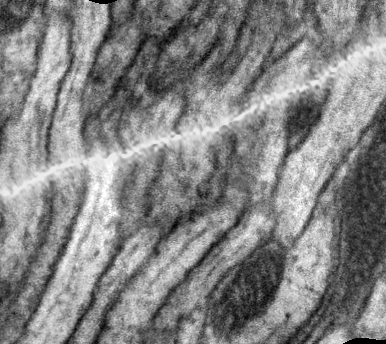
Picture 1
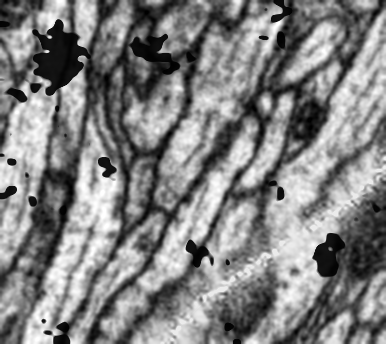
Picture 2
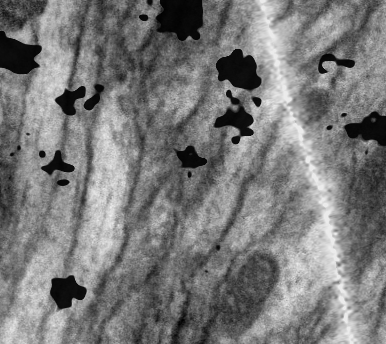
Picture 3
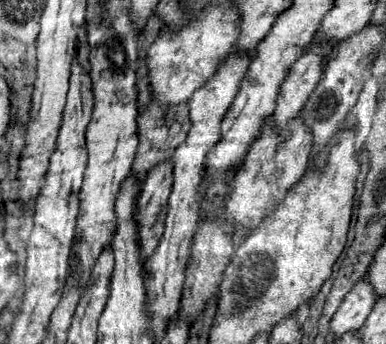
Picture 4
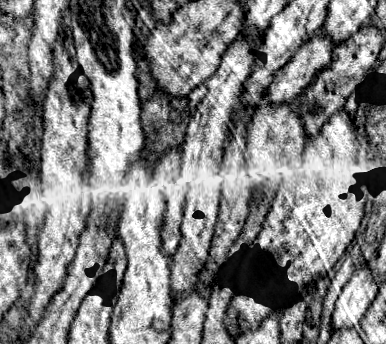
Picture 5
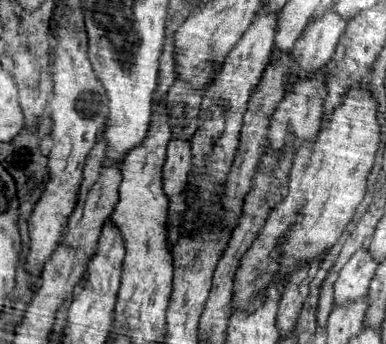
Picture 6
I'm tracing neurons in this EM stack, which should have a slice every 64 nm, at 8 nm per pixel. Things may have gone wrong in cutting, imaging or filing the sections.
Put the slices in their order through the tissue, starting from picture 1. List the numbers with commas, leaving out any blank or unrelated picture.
1, 2, 3, 4, 5, 6

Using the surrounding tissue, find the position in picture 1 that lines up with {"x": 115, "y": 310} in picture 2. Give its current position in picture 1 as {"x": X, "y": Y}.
{"x": 127, "y": 306}

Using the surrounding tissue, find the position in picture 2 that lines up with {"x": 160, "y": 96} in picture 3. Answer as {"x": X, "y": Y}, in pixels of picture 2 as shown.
{"x": 144, "y": 101}

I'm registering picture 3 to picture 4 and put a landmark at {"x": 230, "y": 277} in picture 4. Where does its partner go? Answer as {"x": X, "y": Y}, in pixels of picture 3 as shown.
{"x": 232, "y": 282}

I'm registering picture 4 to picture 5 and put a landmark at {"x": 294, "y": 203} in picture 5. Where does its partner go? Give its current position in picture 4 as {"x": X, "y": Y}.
{"x": 281, "y": 209}

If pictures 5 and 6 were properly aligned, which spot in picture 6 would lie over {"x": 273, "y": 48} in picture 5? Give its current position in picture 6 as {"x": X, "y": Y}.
{"x": 276, "y": 45}

